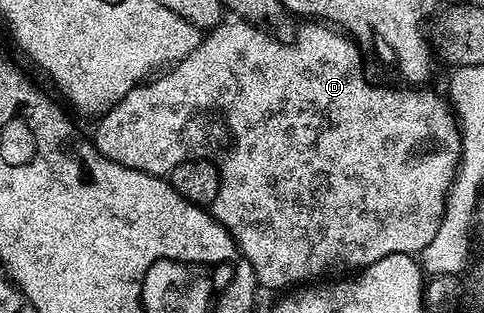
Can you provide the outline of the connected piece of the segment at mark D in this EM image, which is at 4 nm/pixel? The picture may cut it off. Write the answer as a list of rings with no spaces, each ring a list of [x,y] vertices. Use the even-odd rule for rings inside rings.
[[[232,22],[236,24],[221,23],[220,27],[213,28],[201,39],[200,44],[194,50],[190,50],[190,54],[186,58],[175,61],[167,70],[161,71],[155,78],[149,79],[143,84],[138,84],[131,88],[130,91],[122,97],[117,104],[103,116],[95,121],[96,136],[94,135],[94,143],[96,151],[100,152],[106,158],[110,158],[114,162],[118,162],[122,166],[130,166],[139,172],[148,172],[151,176],[164,176],[174,170],[174,166],[178,166],[178,162],[186,162],[187,160],[209,160],[216,169],[220,171],[220,185],[218,186],[218,198],[214,198],[214,202],[210,206],[210,211],[214,219],[224,227],[228,233],[236,239],[236,247],[240,249],[241,256],[246,262],[250,262],[250,266],[256,275],[256,283],[261,289],[264,288],[284,288],[291,289],[293,286],[303,285],[305,282],[315,281],[317,278],[324,278],[327,272],[332,272],[335,268],[352,268],[348,270],[363,270],[369,264],[378,262],[382,258],[386,258],[386,254],[418,254],[426,247],[434,234],[438,234],[438,226],[442,222],[442,214],[446,206],[446,198],[448,191],[452,185],[452,179],[456,177],[456,171],[460,165],[460,126],[456,123],[456,113],[453,112],[451,104],[443,95],[439,96],[436,92],[431,92],[428,86],[399,86],[400,88],[383,88],[380,84],[371,84],[368,76],[364,73],[364,60],[362,49],[351,36],[343,31],[337,30],[335,27],[329,26],[324,22],[304,22],[300,29],[296,32],[296,41],[293,44],[283,44],[280,40],[275,40],[271,36],[271,31],[265,30],[263,27],[247,22]]]

